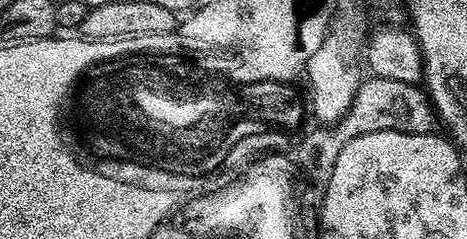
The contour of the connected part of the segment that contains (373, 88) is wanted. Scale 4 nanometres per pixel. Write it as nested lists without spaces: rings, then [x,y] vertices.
[[[389,77],[364,78],[344,116],[335,124],[316,127],[317,129],[309,132],[301,141],[301,155],[297,157],[297,161],[305,174],[305,189],[308,196],[318,197],[320,201],[324,201],[325,189],[328,188],[329,178],[333,175],[337,156],[353,137],[382,131],[429,135],[436,127],[435,109],[422,86],[405,81],[393,81]]]

